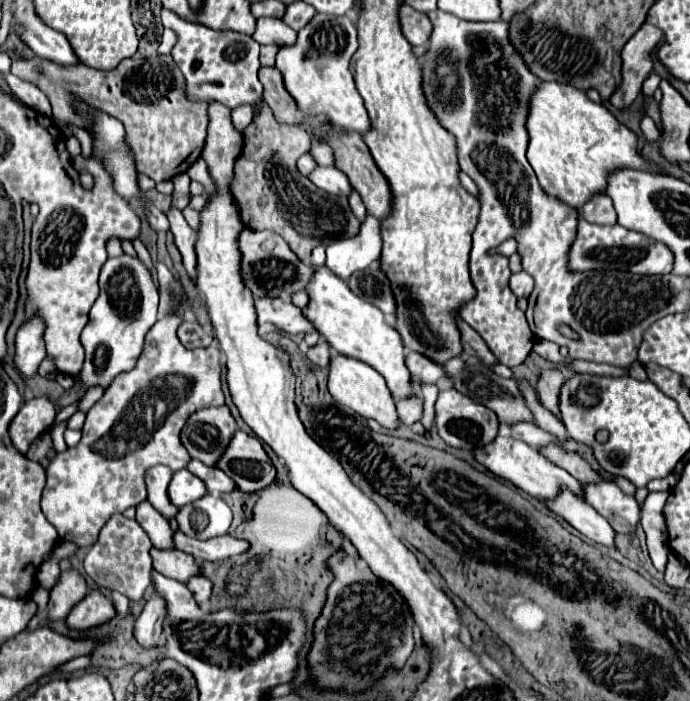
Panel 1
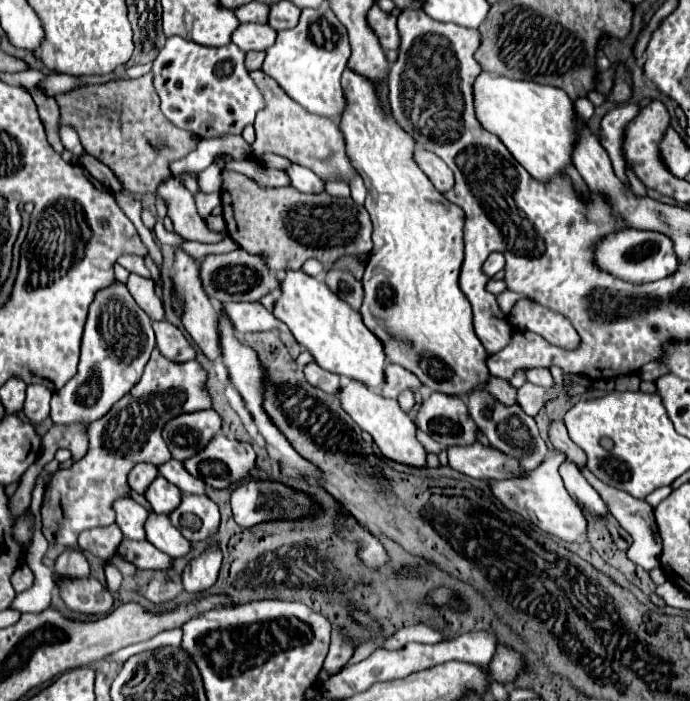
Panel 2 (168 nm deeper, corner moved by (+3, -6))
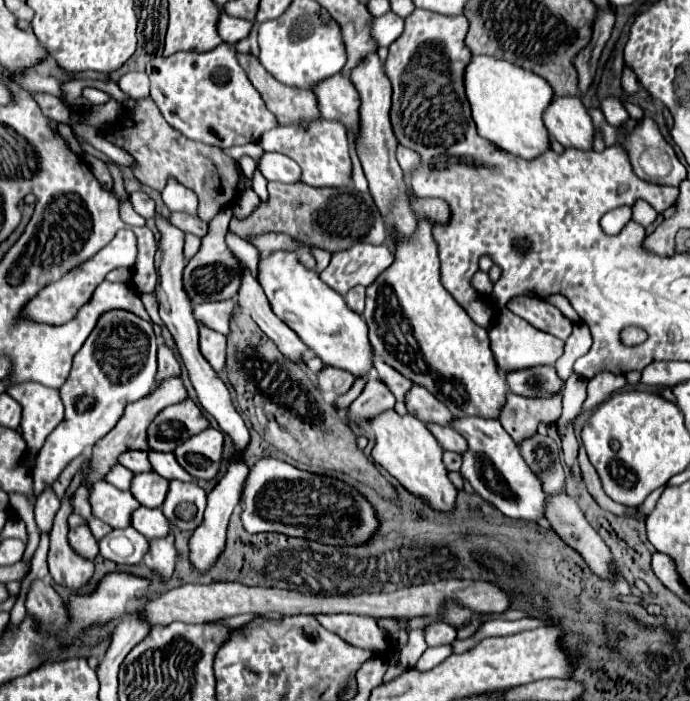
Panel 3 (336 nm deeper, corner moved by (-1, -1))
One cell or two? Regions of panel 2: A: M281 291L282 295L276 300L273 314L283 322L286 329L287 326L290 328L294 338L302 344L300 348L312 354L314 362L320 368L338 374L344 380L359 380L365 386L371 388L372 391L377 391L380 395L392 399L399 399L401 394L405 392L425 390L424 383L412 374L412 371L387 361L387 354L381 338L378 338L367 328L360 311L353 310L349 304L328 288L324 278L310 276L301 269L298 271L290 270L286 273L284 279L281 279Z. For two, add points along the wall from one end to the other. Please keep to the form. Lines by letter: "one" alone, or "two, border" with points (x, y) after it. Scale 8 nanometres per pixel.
A: two, border (387, 361), (384, 367), (385, 380), (383, 386), (377, 391)

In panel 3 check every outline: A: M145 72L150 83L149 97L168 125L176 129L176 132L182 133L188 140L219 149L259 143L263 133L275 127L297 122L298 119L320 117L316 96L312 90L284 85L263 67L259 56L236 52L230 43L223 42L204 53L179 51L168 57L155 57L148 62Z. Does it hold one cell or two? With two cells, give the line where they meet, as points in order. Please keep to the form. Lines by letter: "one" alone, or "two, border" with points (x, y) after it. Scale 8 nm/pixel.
A: two, border (237, 52), (237, 63), (264, 104), (275, 114), (279, 125)

